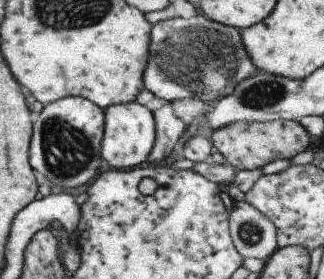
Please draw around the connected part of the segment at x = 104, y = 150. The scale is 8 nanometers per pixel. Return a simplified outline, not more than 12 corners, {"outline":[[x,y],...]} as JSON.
{"outline":[[137,102],[104,110],[101,159],[136,168],[155,139],[152,111]]}

